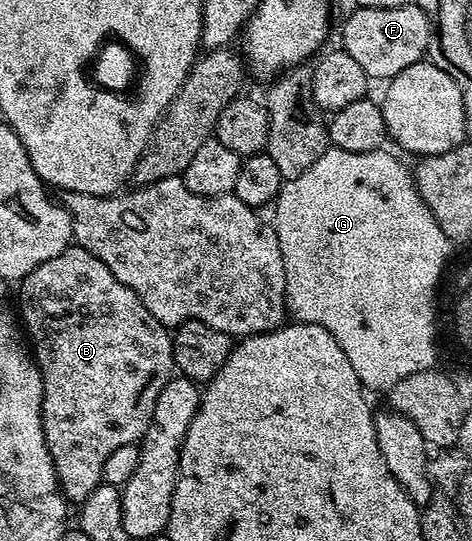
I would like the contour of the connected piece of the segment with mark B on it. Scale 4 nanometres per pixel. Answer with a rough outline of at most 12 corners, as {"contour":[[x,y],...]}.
{"contour":[[70,244],[21,286],[60,493],[80,504],[175,374],[147,304]]}

